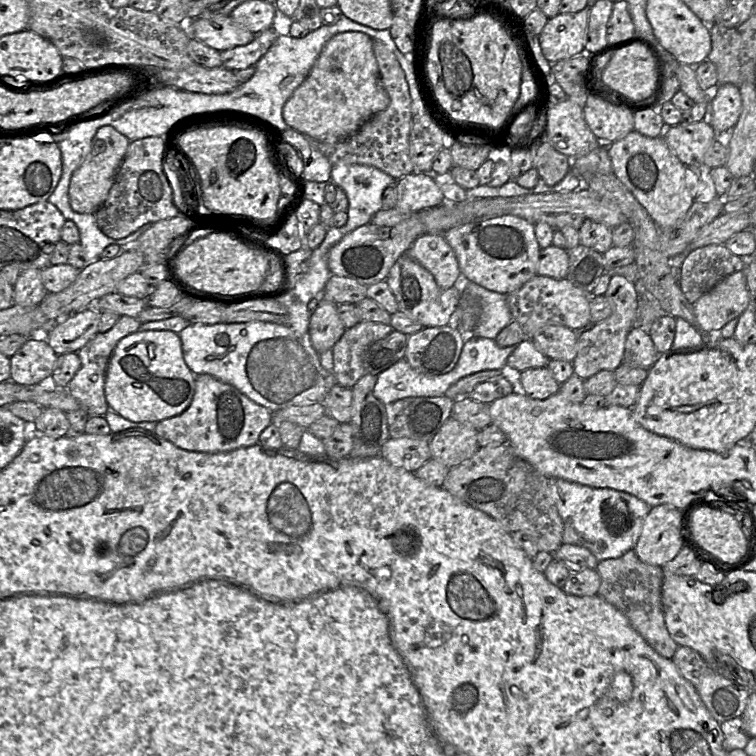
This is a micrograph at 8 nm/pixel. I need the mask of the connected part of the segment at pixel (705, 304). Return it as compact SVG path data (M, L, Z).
M744 271L726 276L693 304L699 330L716 334L729 321L738 318L750 301Z

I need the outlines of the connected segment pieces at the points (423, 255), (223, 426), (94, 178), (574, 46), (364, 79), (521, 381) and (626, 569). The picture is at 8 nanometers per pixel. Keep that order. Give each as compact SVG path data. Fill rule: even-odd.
M442 233L421 235L406 254L428 270L441 289L446 290L462 282L456 255Z
M209 374L195 375L195 393L188 408L181 414L157 422L154 433L175 446L188 451L227 453L258 443L261 432L273 422L273 413L250 400L230 384Z
M110 125L102 126L97 130L91 142L90 152L70 179L69 202L75 212L95 213L103 205L129 143L130 140L126 136Z
M591 7L549 18L538 36L544 57L555 63L585 53L585 33Z
M357 31L333 36L307 78L285 103L282 114L287 125L309 140L337 143L355 134L372 116L385 110L390 98L381 84L373 42L372 37Z
M547 367L529 368L516 378L516 388L532 399L544 400L556 394L561 387Z
M634 549L618 558L598 562L596 567L601 578L597 595L617 608L628 619L631 627L662 657L671 659L678 645L665 624L662 605L662 567L647 564L639 559Z

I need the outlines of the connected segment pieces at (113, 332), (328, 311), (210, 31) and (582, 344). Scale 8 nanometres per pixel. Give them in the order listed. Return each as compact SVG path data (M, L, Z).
M120 316L114 326L104 333L95 334L78 352L81 367L67 386L69 393L81 404L89 415L104 416L110 409L104 394L106 369L117 343L124 337L137 332L141 322L130 316Z
M322 299L310 315L309 335L313 348L319 353L332 349L345 332L339 318L338 304Z
M229 16L198 17L190 21L190 34L209 47L224 51L250 43L255 34Z
M612 275L604 294L612 302L612 314L578 334L577 353L572 361L574 374L585 380L602 370L615 371L622 363L625 342L630 330L637 325L638 298L635 285L621 275Z

